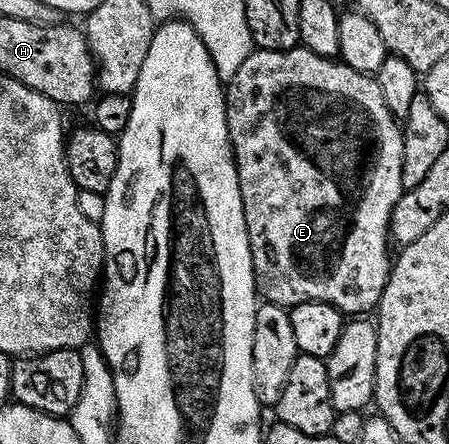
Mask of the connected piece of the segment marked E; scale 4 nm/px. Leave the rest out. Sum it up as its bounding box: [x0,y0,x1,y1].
[225,44,404,316]

